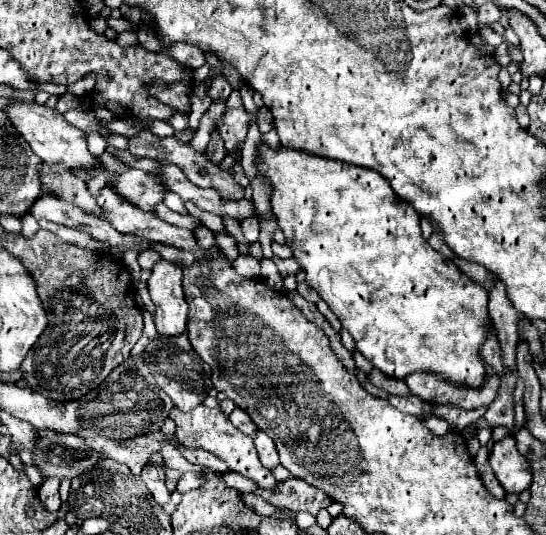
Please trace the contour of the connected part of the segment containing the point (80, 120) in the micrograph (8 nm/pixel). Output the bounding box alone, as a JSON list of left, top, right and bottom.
[65,108,109,132]

